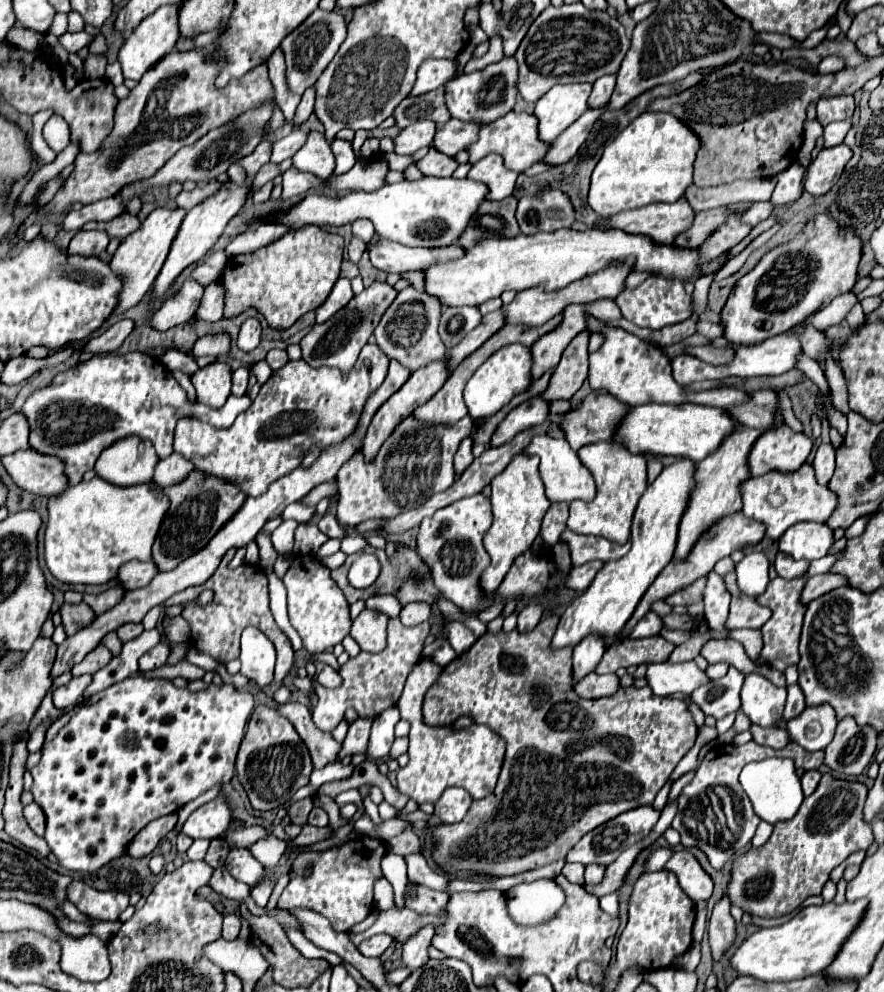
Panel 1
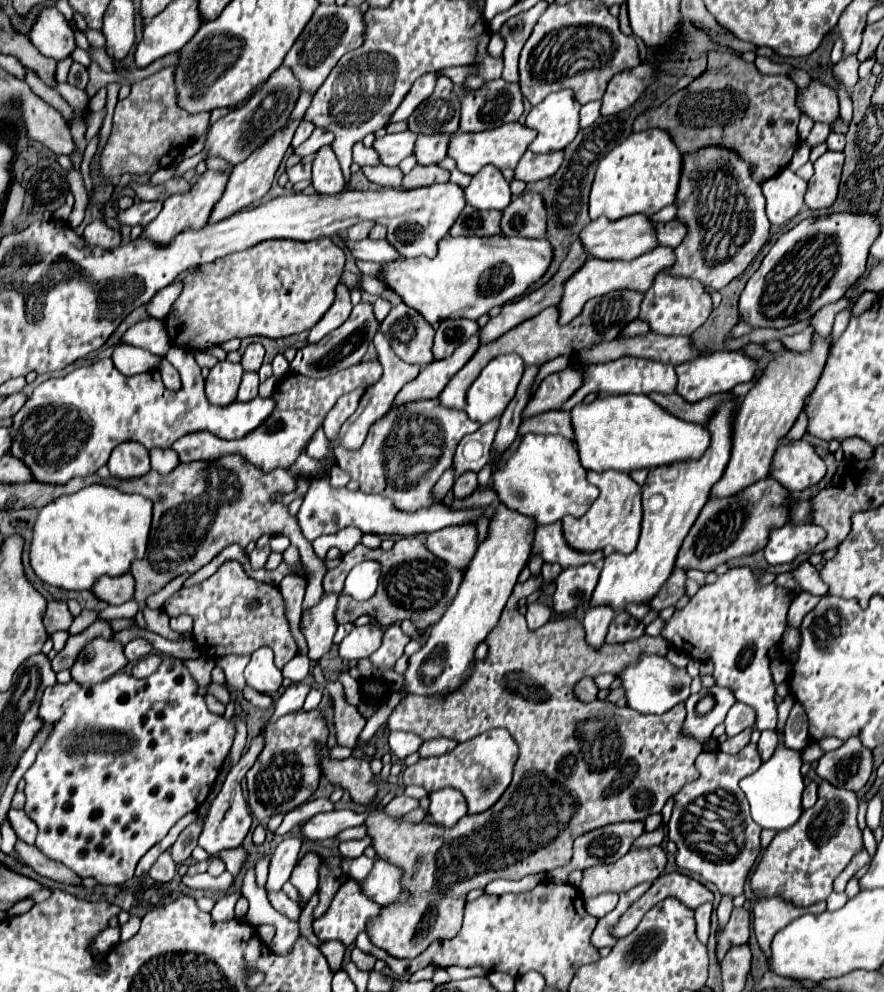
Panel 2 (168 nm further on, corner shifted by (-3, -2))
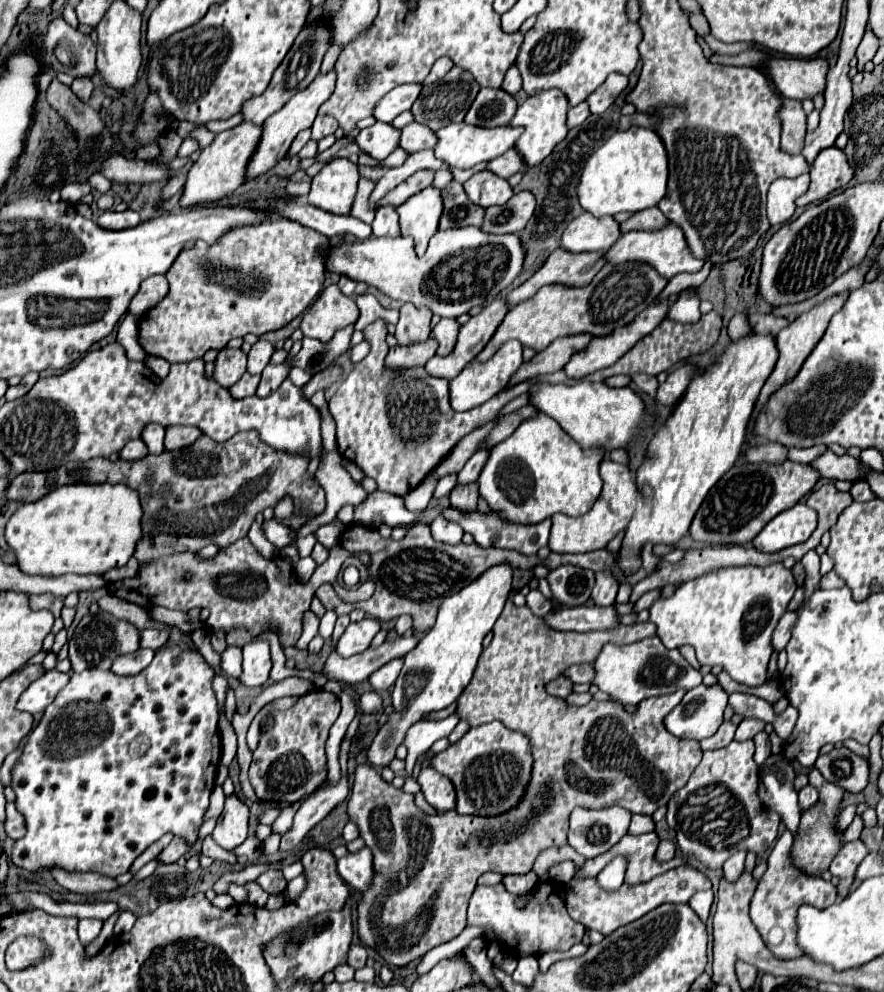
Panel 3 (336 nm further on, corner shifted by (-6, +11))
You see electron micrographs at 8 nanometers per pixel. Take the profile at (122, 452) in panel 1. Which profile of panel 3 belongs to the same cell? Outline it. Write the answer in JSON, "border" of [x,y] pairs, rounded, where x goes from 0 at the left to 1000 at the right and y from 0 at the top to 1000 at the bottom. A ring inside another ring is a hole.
{"border":[[[161,443],[145,445],[145,449],[136,455],[136,463],[140,463],[140,465],[161,463],[163,459],[167,459],[167,453],[165,453],[165,449],[163,449],[163,445],[161,445]]]}

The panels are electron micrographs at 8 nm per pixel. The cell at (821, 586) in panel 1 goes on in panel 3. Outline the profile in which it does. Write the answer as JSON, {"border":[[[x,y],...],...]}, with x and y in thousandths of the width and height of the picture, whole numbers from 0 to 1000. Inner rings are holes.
{"border":[[[891,616],[891,618],[880,626],[880,630],[878,630],[876,638],[873,638],[873,654],[876,654],[878,658],[882,658],[882,656],[889,652],[889,648],[891,648],[891,644],[894,644],[894,634],[896,634],[898,626],[900,626],[900,616]]]}

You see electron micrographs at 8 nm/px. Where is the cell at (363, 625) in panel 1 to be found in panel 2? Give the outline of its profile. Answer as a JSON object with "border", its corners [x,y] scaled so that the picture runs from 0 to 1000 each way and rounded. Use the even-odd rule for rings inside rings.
{"border":[[[413,629],[402,631],[395,641],[388,643],[383,649],[383,661],[388,665],[406,665],[420,661],[433,645],[433,635],[429,629]]]}

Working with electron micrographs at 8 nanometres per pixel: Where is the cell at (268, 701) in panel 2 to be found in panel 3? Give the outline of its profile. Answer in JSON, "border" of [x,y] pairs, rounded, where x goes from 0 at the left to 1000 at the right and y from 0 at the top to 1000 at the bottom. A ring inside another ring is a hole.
{"border":[[[256,652],[249,660],[249,672],[258,682],[271,682],[274,678],[274,664],[269,664],[269,658],[274,658],[269,652]]]}

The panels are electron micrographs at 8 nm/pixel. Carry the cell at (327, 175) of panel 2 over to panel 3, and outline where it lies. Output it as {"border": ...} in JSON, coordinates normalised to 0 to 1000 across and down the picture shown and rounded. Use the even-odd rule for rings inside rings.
{"border":[[[394,160],[373,162],[355,180],[348,205],[378,217],[396,217],[405,191],[405,168]]]}

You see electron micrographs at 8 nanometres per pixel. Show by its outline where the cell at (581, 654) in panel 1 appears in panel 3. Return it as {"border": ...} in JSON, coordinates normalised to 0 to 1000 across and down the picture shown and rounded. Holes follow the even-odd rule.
{"border":[[[676,576],[674,578],[674,590],[670,596],[670,604],[679,612],[688,612],[695,608],[699,598],[699,586],[695,584],[692,576]]]}

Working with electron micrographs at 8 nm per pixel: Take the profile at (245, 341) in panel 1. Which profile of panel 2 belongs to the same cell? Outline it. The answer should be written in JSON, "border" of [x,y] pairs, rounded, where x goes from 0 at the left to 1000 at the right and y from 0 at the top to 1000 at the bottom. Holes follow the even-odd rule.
{"border":[[[284,345],[284,347],[277,351],[275,361],[273,361],[273,369],[275,369],[275,373],[291,375],[291,373],[295,371],[298,359],[300,359],[300,351],[298,351],[293,345]]]}

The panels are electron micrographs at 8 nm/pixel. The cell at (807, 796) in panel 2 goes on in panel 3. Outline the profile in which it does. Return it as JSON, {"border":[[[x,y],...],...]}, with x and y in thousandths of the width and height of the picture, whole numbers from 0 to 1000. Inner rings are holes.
{"border":[[[912,791],[912,793],[903,799],[903,807],[905,807],[907,818],[912,818],[912,816],[916,816],[921,809],[925,809],[925,797],[923,797],[919,791]]]}

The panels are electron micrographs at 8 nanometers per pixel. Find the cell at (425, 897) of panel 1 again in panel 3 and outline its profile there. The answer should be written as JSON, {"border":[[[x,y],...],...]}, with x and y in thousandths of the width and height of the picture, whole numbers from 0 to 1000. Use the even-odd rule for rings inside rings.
{"border":[[[416,854],[403,858],[403,860],[391,860],[389,864],[380,866],[380,876],[382,882],[403,898],[414,898],[419,888],[421,888],[421,860]]]}

